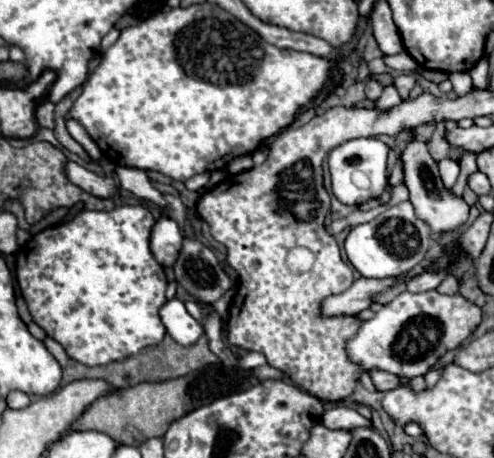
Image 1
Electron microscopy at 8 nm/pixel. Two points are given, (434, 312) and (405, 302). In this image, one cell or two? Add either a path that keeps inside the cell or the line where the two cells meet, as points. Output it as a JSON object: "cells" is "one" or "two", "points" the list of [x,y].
{"cells":"one","points":[[421,299]]}

